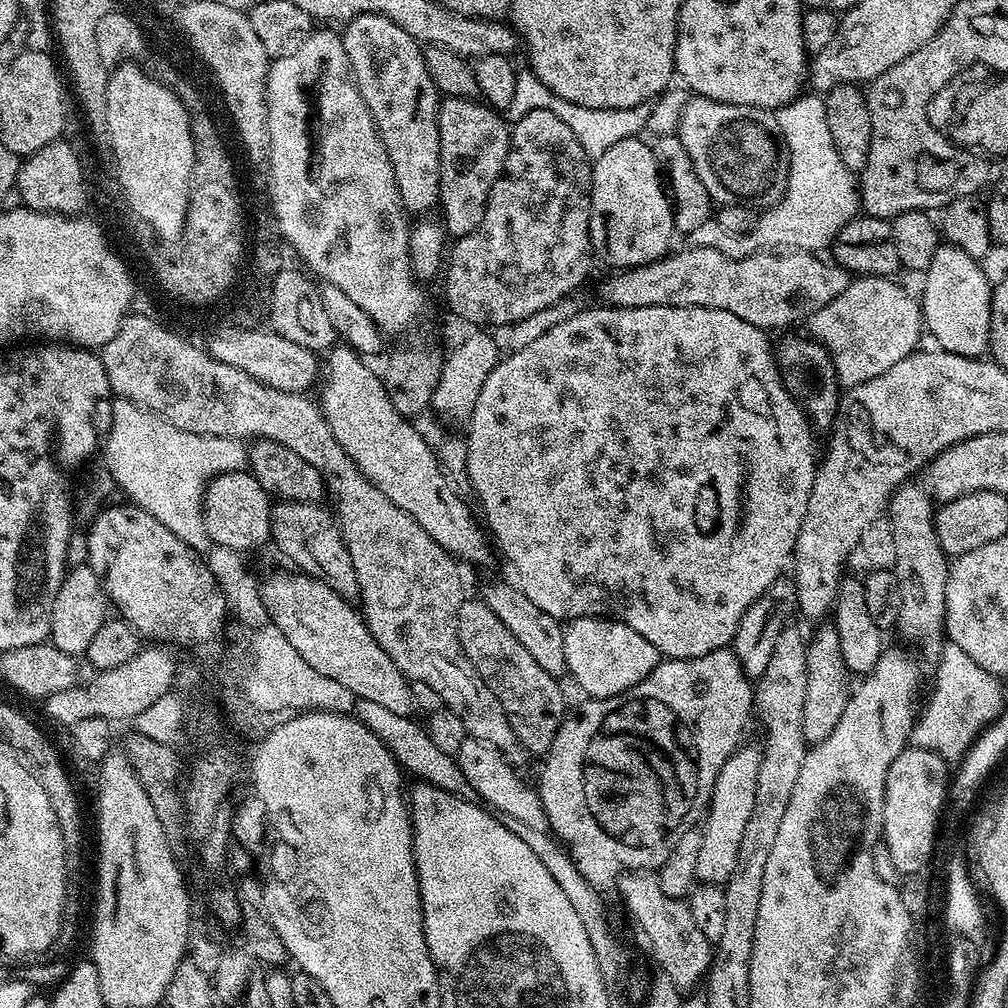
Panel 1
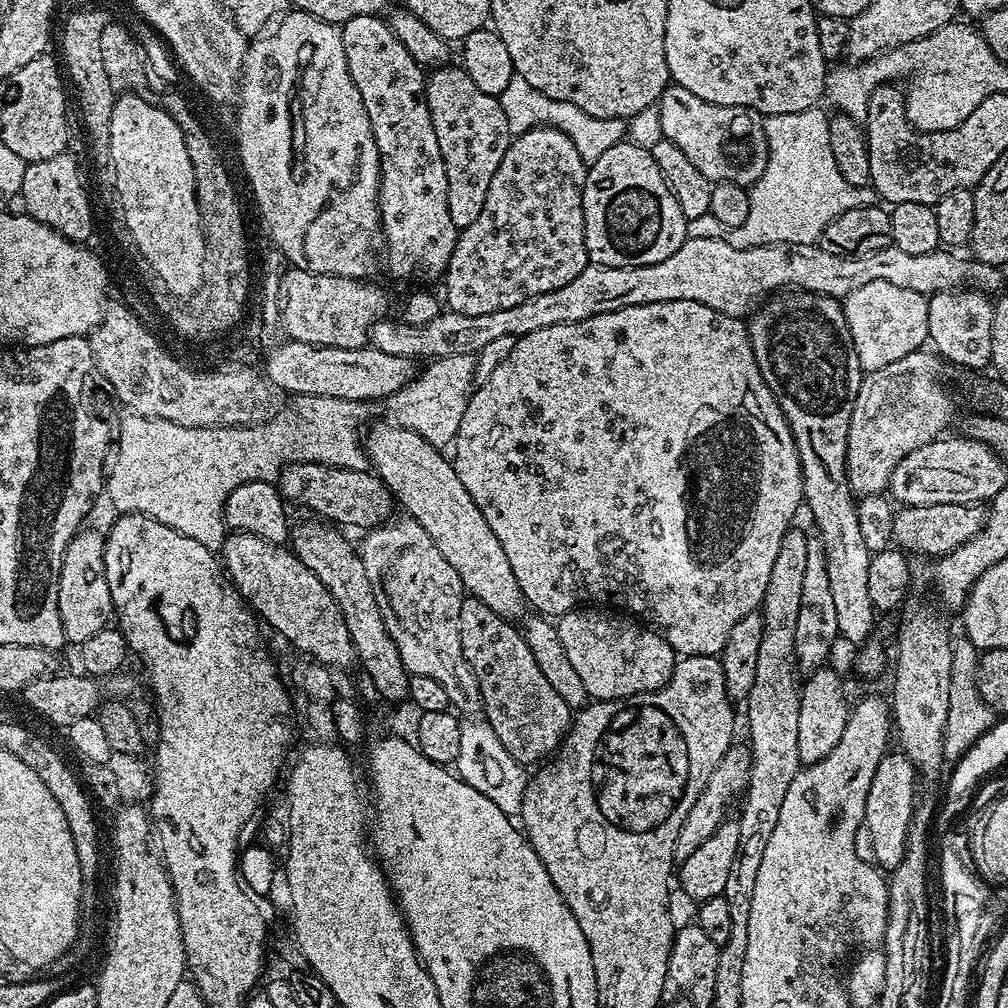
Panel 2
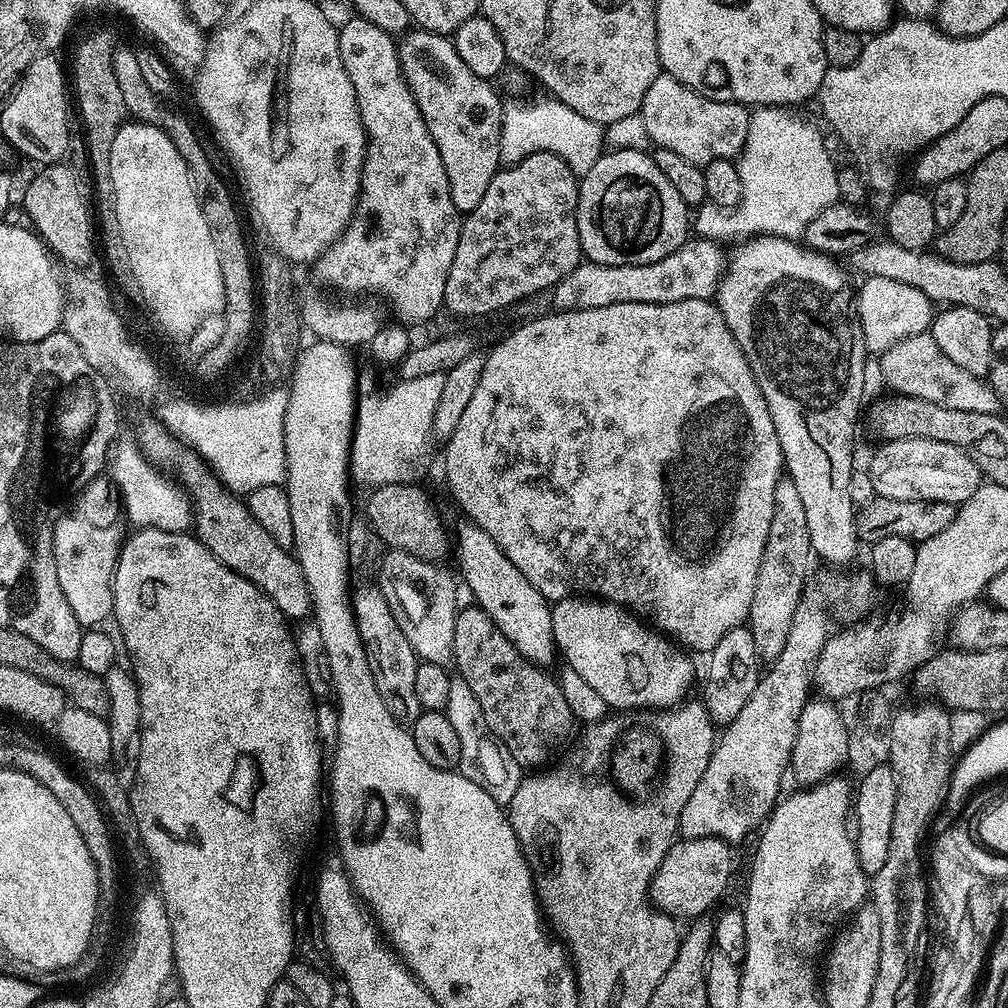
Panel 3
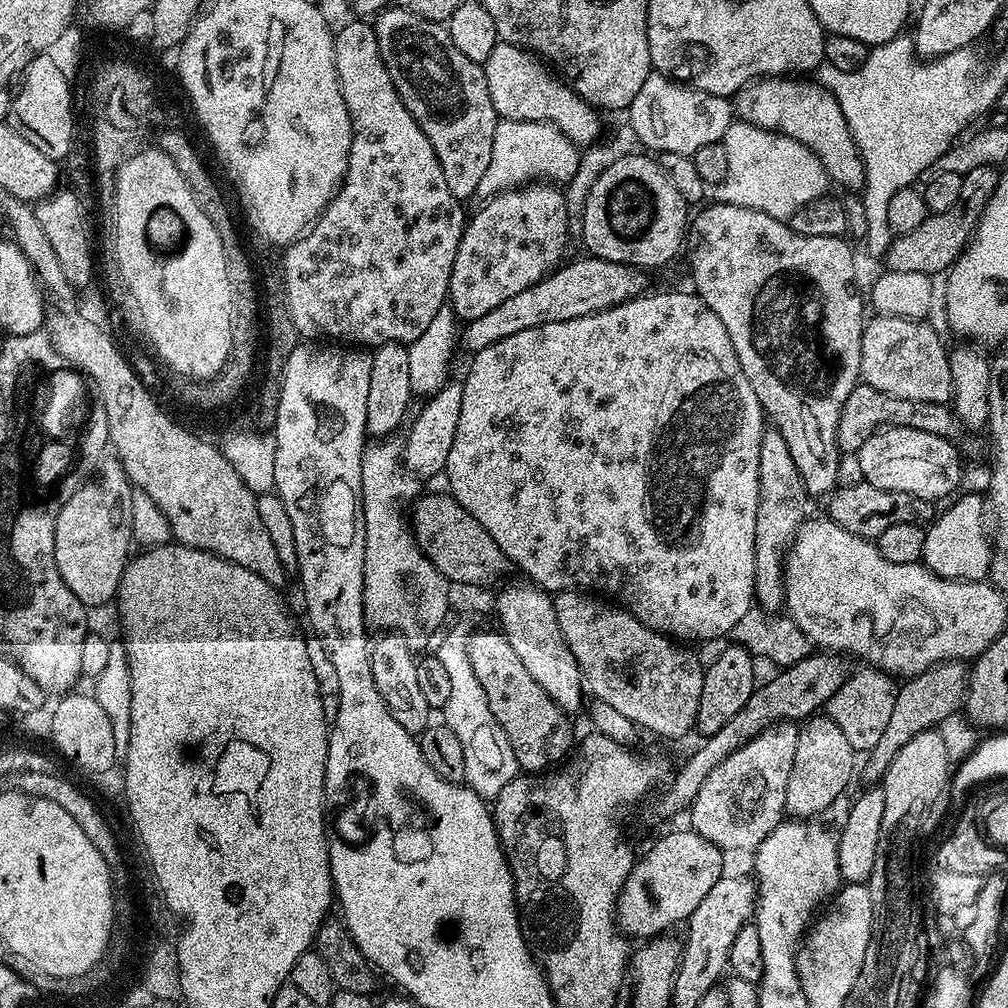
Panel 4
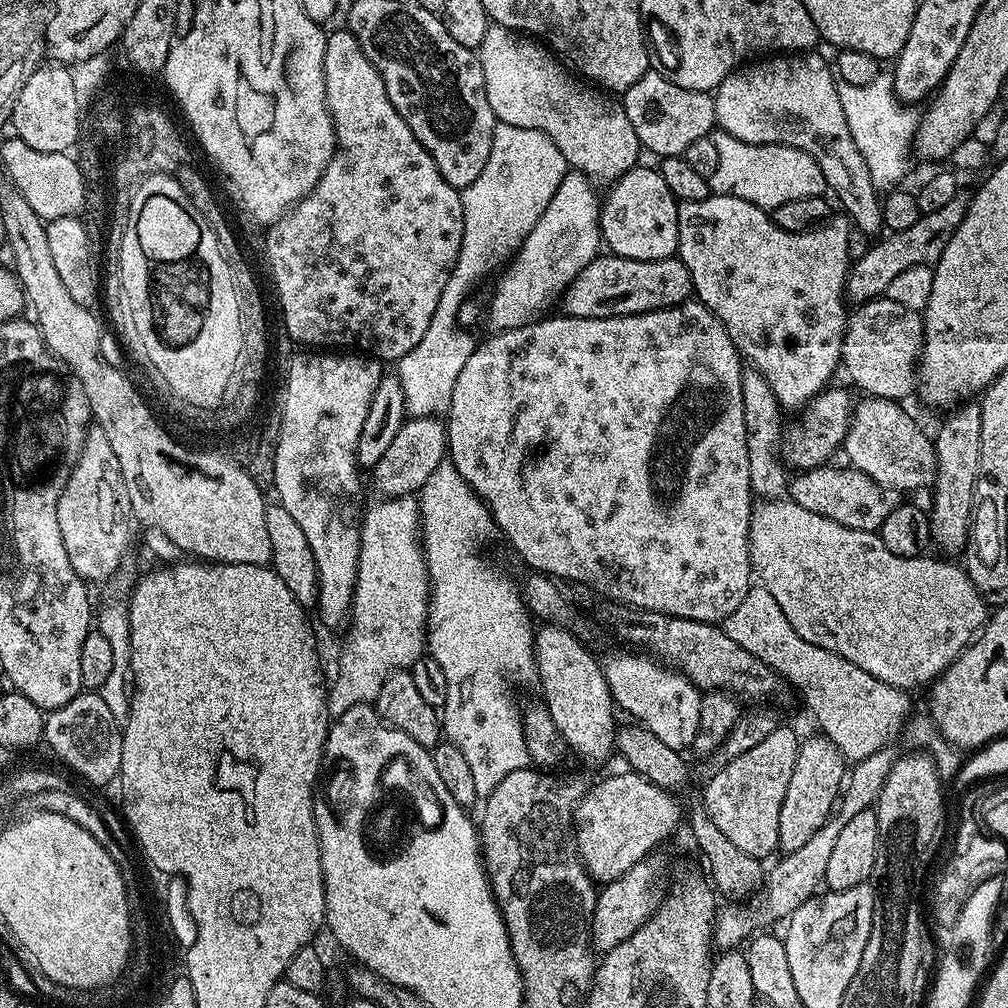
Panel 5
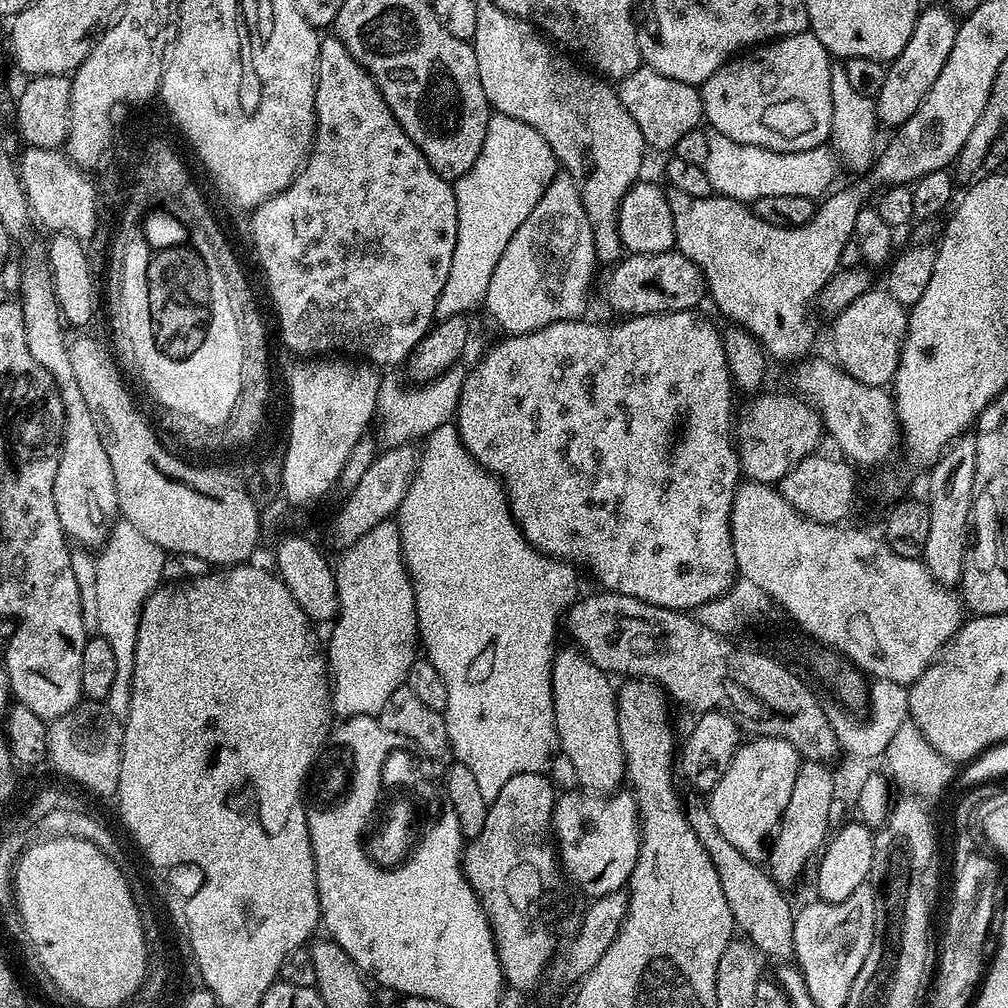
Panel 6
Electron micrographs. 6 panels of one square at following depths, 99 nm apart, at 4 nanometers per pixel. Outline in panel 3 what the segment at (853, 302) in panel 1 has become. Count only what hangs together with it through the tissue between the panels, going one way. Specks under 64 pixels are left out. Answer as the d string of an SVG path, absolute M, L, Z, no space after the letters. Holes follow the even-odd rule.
M869 276L858 288L858 299L855 301L856 314L860 329L864 335L864 347L869 353L885 352L890 346L910 338L914 334L928 332L932 327L934 305L922 290L906 286L906 282L894 282L894 278Z

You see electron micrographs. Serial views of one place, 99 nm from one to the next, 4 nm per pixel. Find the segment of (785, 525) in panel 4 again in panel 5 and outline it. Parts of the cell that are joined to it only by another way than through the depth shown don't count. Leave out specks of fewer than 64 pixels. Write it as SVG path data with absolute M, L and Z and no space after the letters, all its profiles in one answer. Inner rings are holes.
M748 366L745 367L743 371L742 414L746 418L746 450L748 451L748 461L750 462L750 482L752 483L752 491L757 497L765 500L775 500L783 497L790 488L790 472L787 472L789 469L786 467L783 459L780 459L781 461L776 460L776 448L778 452L778 441L782 436L782 428L780 432L780 415L782 415L782 409L778 402L778 398L774 394L774 390L770 390L766 378L762 378L762 374L759 370Z

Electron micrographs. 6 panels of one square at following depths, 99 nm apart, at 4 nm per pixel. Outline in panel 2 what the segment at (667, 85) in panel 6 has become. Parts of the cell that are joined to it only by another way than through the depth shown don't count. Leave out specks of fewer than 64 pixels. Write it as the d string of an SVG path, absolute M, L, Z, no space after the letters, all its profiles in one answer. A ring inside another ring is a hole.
M677 84L665 88L658 101L658 107L664 139L681 148L682 154L686 154L686 158L690 158L690 162L694 162L694 166L698 166L698 170L702 170L702 174L706 174L708 180L725 180L731 184L751 186L758 178L762 178L768 161L768 139L764 129L764 117L753 108L718 106L714 102L698 98L698 94L690 94L690 90Z

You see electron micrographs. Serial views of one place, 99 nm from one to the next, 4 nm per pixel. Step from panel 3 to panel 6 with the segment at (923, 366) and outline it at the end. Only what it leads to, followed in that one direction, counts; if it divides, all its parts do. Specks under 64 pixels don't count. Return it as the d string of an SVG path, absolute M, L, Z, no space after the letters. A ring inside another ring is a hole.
M873 290L862 294L862 298L854 298L842 314L835 317L832 328L832 348L836 351L834 360L845 372L849 372L858 382L866 382L870 386L888 386L895 381L896 367L900 361L900 348L904 344L904 335L908 333L908 312L905 305L899 304L886 290Z

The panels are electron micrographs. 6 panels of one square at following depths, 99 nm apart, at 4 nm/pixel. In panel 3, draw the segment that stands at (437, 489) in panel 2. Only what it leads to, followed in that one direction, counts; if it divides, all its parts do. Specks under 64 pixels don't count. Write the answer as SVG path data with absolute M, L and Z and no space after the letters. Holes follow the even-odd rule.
M463 522L454 532L454 556L460 563L459 579L468 583L475 603L492 619L494 626L502 630L502 634L522 654L522 658L531 664L548 666L558 656L555 636L552 633L551 614L553 605L545 596L538 594L530 582L526 582L526 574L502 554L498 542L486 534L478 525Z

